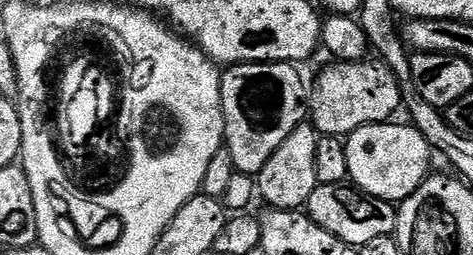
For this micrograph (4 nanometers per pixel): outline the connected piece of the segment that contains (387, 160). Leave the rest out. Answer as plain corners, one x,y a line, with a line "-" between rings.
397,121
377,122
345,135
349,181
365,194
385,202
401,204
422,187
430,170
432,151
428,140
412,124
397,126

